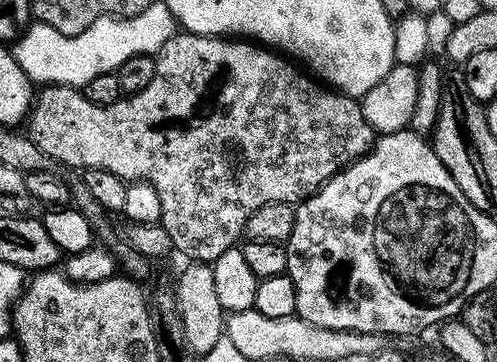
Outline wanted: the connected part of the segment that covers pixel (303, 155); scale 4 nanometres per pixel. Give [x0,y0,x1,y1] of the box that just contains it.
[27,31,375,263]

